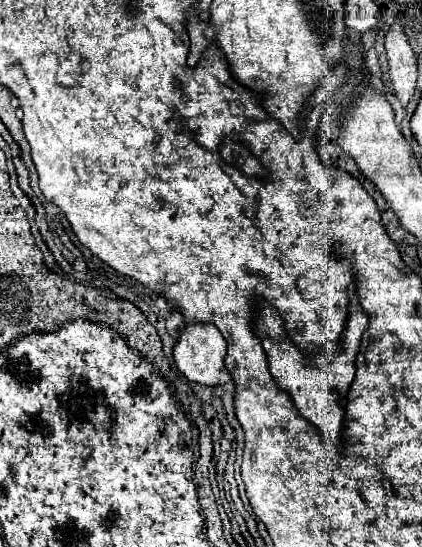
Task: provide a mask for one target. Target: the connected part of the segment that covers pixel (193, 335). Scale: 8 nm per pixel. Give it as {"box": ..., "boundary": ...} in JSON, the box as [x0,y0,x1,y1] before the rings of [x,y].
{"box":[173,324,231,386],"boundary":[[[187,324],[181,330],[179,340],[173,348],[175,366],[179,368],[179,372],[183,372],[187,380],[203,386],[221,386],[231,382],[231,374],[223,364],[223,356],[225,356],[225,340],[223,336],[219,336],[219,332],[215,332],[213,326],[207,324]]]}

